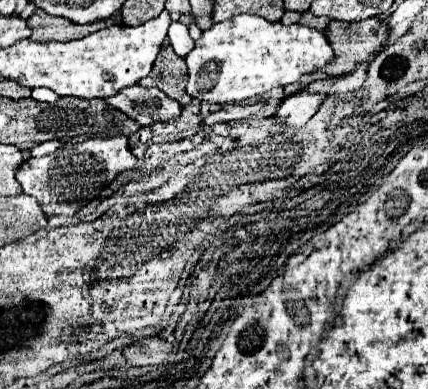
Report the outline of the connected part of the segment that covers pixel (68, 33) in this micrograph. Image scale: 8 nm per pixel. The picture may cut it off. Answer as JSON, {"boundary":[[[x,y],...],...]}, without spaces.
{"boundary":[[[36,9],[36,13],[28,19],[28,27],[32,29],[30,39],[38,41],[38,43],[50,43],[50,41],[74,41],[80,37],[86,37],[98,29],[104,29],[108,25],[120,23],[120,17],[110,17],[106,21],[98,21],[98,23],[90,23],[90,25],[76,25],[64,17],[52,17],[48,13],[44,13],[42,9]]]}

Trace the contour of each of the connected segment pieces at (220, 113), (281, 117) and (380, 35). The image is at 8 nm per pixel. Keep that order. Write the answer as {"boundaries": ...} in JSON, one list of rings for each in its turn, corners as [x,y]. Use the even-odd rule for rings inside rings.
{"boundaries":[[[[264,101],[260,105],[248,105],[248,107],[242,107],[242,105],[222,105],[218,111],[210,113],[204,123],[206,125],[216,125],[216,123],[228,123],[228,121],[240,121],[240,119],[246,119],[250,115],[254,115],[258,109],[256,107],[262,107]]],[[[294,93],[290,97],[286,97],[274,119],[280,121],[282,125],[288,125],[288,127],[302,127],[310,121],[310,117],[318,111],[320,103],[324,101],[322,95],[312,95],[312,93]]],[[[370,17],[362,23],[330,21],[326,37],[336,57],[322,71],[340,77],[354,71],[360,63],[370,61],[384,47],[390,37],[390,25],[380,17]]]]}

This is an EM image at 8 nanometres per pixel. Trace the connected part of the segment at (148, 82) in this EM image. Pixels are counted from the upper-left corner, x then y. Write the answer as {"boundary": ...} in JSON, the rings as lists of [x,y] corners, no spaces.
{"boundary":[[[168,47],[158,59],[154,61],[154,67],[146,79],[140,79],[138,83],[142,87],[158,87],[168,97],[176,99],[182,107],[192,101],[192,97],[186,93],[186,63],[184,57],[178,57],[172,47]]]}

